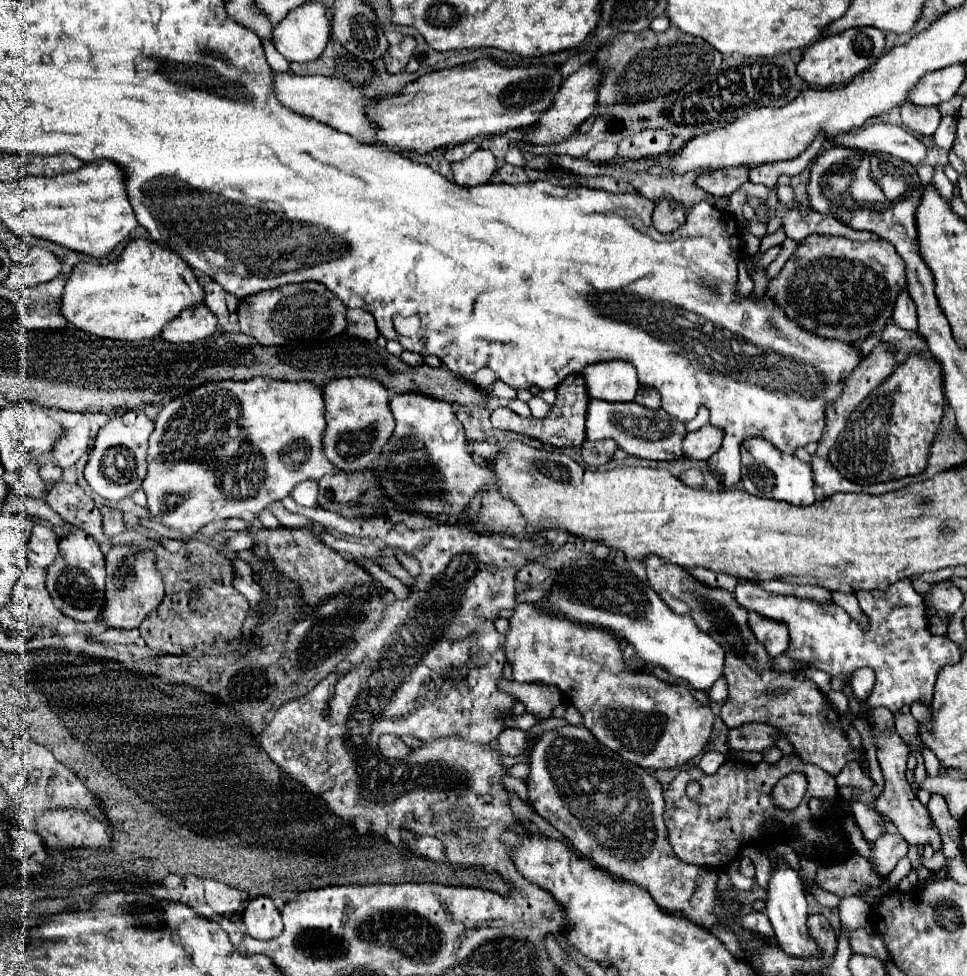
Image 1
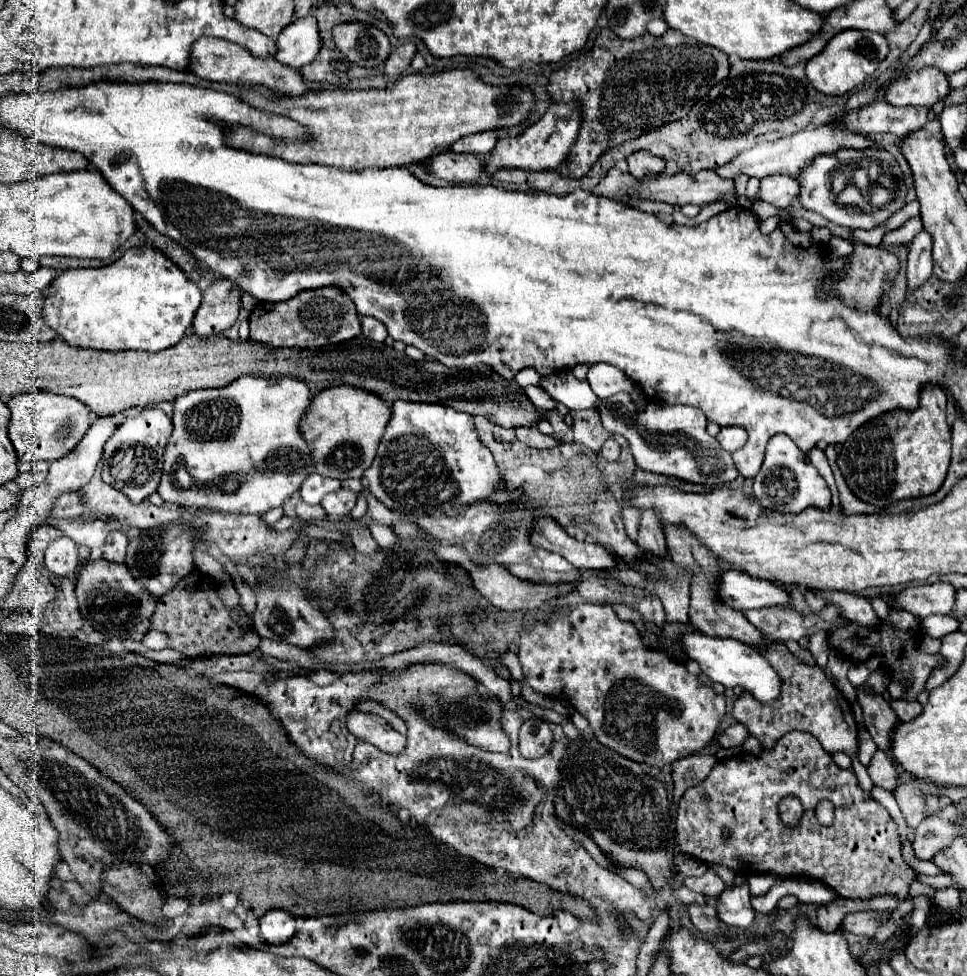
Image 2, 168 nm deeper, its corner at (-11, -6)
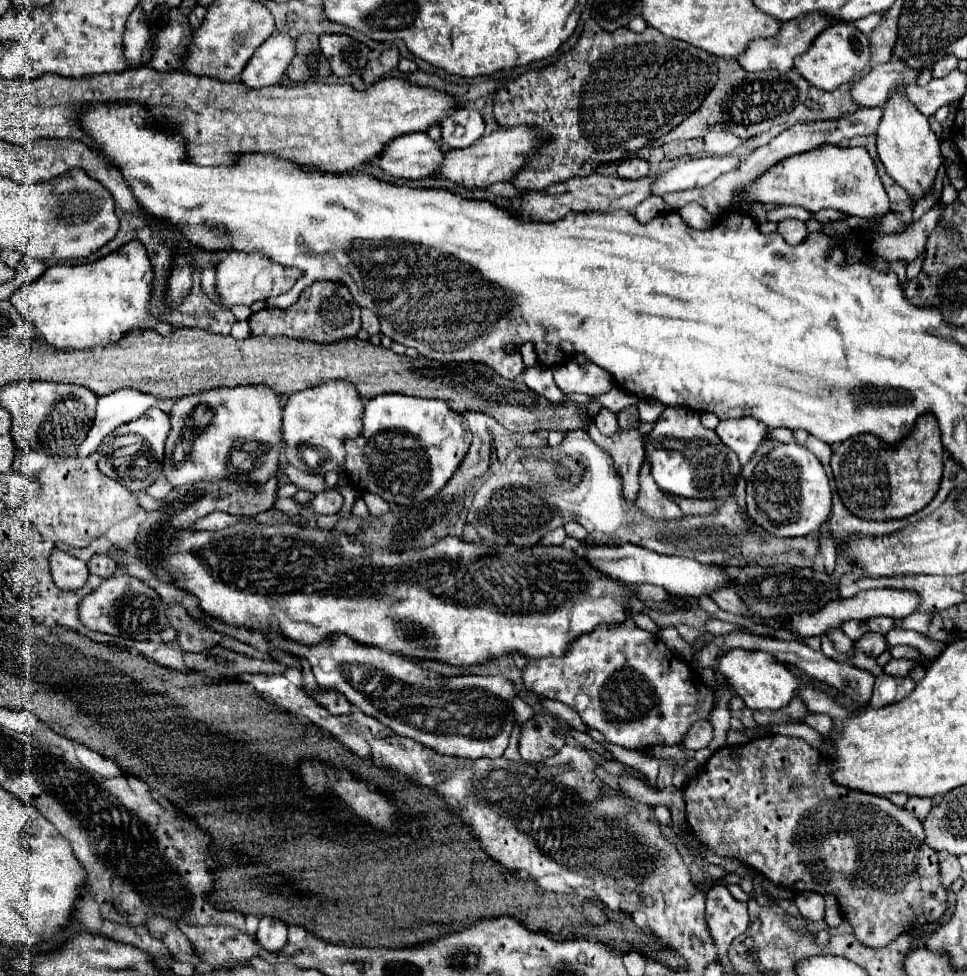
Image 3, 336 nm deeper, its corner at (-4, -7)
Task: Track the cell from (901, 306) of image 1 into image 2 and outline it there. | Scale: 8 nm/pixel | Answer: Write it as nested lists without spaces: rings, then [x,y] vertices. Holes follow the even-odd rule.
[[[920,232],[908,252],[908,262],[906,262],[906,278],[908,278],[908,288],[906,296],[914,294],[916,288],[920,288],[926,278],[932,276],[932,254],[930,254],[930,234]]]

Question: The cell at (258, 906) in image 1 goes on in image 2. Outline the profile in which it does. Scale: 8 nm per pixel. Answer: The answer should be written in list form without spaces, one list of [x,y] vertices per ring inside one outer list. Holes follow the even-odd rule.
[[[274,908],[268,910],[262,918],[260,918],[260,934],[264,936],[264,940],[268,944],[282,944],[288,942],[294,934],[294,916],[288,914],[286,910]]]

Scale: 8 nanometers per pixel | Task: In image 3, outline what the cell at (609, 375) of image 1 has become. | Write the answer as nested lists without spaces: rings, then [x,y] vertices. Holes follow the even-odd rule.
[[[573,359],[553,367],[555,383],[563,393],[587,393],[599,395],[607,393],[613,387],[611,375],[597,367],[595,363],[587,361],[585,365],[577,365]]]

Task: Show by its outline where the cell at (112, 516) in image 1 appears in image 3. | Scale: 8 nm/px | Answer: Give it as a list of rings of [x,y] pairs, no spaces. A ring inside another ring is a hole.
[[[93,555],[87,561],[87,567],[91,575],[99,575],[101,579],[107,579],[117,573],[117,563],[109,555]]]

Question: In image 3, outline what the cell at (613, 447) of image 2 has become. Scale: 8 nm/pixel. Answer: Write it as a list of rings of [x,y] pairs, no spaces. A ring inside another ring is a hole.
[[[601,407],[601,411],[597,413],[595,417],[595,425],[601,433],[605,435],[613,435],[615,429],[619,429],[619,423],[617,423],[617,413],[613,413],[611,409],[607,407]]]

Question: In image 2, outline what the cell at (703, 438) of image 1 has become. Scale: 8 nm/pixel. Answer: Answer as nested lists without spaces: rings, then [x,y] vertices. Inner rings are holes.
[[[722,426],[716,440],[726,452],[736,452],[746,444],[746,432],[740,426]]]

